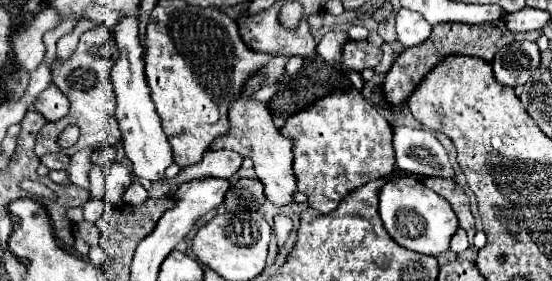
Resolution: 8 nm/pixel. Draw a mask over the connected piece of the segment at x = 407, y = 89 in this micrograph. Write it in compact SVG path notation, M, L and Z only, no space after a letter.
M503 20L497 22L489 22L489 24L477 24L477 26L469 26L469 24L437 24L433 26L433 36L429 36L429 40L417 48L407 48L391 66L391 70L385 76L383 82L383 96L389 104L391 112L401 112L403 104L409 100L409 96L415 92L417 84L425 78L427 72L431 72L441 60L445 60L451 54L461 54L461 56L477 56L483 58L485 62L491 62L495 52L505 46L511 44L513 40L517 40L517 34L511 32Z

